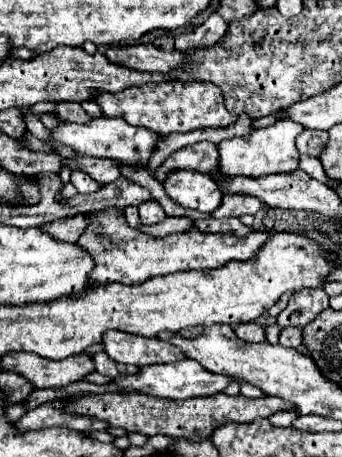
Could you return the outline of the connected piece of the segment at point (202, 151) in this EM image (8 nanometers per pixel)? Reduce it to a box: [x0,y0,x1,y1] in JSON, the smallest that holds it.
[155,142,219,182]

